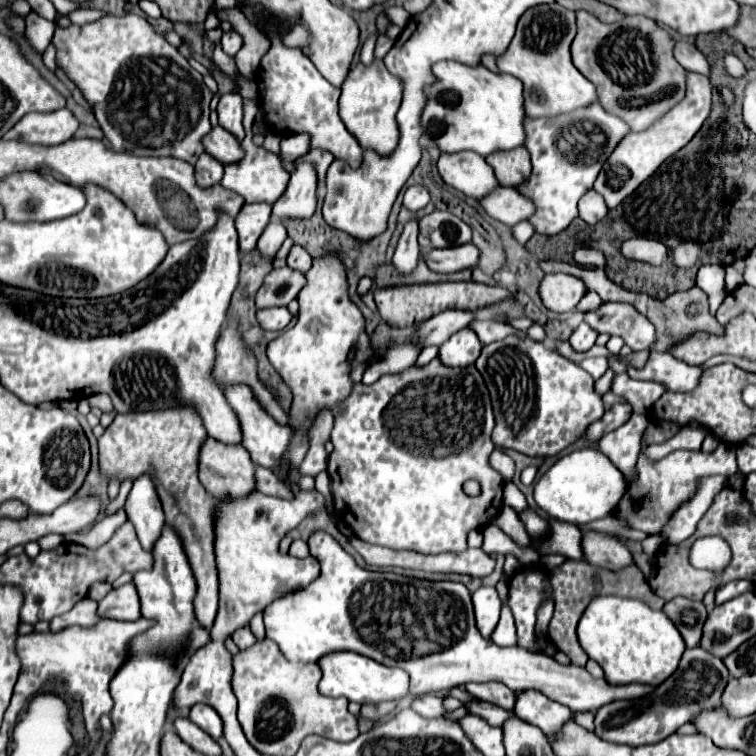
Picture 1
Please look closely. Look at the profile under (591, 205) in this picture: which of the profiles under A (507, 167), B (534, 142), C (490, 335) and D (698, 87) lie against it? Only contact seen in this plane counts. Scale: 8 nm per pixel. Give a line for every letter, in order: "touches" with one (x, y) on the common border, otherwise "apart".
A: apart
B: touches (579, 199)
C: apart
D: touches (602, 197)

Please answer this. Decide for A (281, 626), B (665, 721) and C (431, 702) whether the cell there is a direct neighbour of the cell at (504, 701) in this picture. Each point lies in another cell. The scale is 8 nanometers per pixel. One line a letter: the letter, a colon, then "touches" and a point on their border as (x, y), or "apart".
A: touches (491, 681)
B: apart
C: apart

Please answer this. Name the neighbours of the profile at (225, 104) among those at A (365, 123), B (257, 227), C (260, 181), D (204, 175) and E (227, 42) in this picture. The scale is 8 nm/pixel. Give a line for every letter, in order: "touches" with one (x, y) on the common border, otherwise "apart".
A: apart
B: apart
C: touches (242, 120)
D: apart
E: apart

